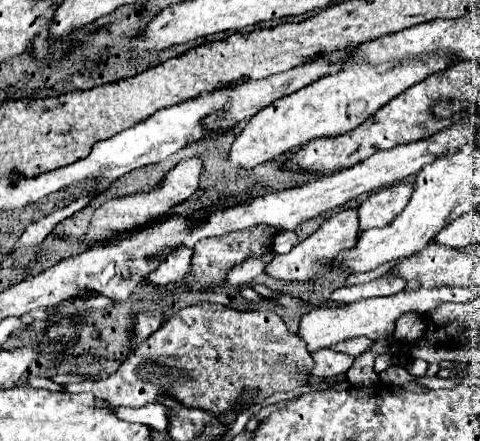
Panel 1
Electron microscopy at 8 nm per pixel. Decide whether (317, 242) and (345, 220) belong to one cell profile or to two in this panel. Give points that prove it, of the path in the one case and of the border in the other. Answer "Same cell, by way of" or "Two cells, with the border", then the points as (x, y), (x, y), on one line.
Same cell, by way of (336, 236)

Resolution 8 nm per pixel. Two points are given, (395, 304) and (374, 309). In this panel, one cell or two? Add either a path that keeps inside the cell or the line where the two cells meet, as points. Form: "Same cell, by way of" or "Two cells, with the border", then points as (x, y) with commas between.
Same cell, by way of (384, 310)

